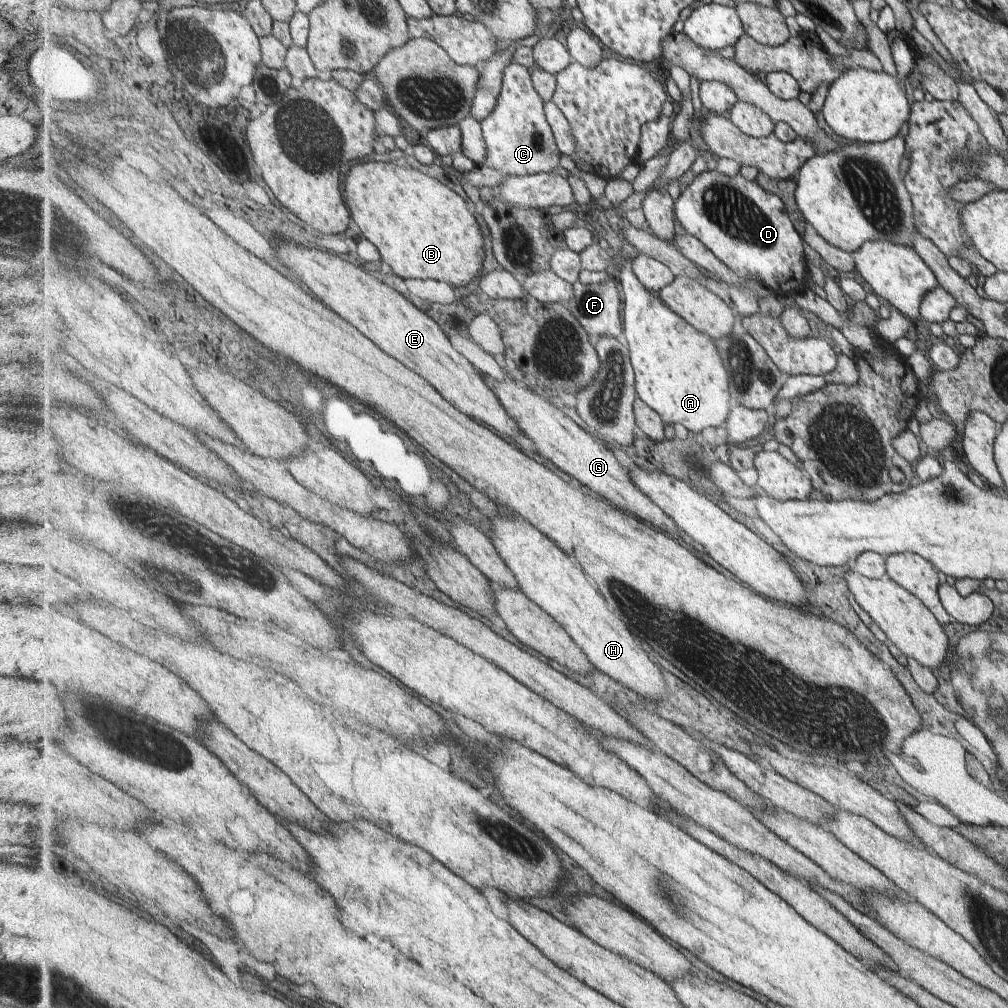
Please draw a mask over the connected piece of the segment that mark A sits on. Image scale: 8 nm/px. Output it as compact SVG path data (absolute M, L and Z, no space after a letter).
M621 259L624 261L622 265L619 264L618 280L625 295L621 324L624 326L623 339L628 343L630 360L636 373L636 394L663 418L665 424L681 424L690 434L703 432L709 427L725 426L736 404L729 394L727 370L724 369L725 364L715 340L698 332L688 321L673 312L661 300L660 294L645 288L632 268L633 260Z

